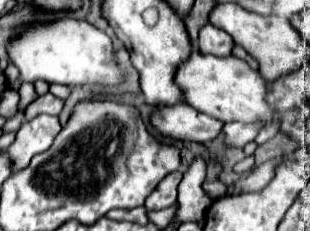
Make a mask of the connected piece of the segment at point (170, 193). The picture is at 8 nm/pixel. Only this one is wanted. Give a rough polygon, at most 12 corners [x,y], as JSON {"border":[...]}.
{"border":[[180,171],[166,175],[146,197],[146,209],[160,211],[176,201]]}

